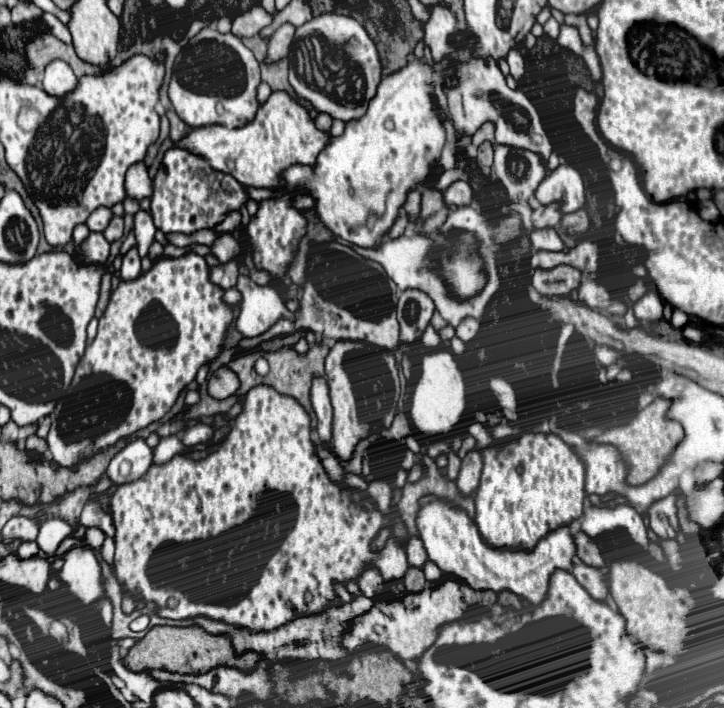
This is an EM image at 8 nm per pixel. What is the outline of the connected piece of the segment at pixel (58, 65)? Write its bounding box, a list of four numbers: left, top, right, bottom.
[44,60,78,98]

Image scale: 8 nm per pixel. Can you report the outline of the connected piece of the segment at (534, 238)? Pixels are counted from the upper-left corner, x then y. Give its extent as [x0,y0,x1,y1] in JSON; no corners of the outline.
[530,228,564,252]

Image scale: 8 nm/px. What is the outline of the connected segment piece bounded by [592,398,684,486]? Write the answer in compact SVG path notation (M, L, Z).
M656 398L652 404L648 404L646 408L642 408L630 422L626 422L622 426L616 426L616 428L608 428L606 432L602 432L596 438L592 438L592 442L612 444L614 448L618 448L622 460L628 466L626 484L636 486L636 484L644 484L650 478L654 478L656 472L660 470L660 466L670 456L670 452L674 450L674 446L682 440L682 436L684 436L682 426L678 422L666 418L668 406L670 406L668 400Z

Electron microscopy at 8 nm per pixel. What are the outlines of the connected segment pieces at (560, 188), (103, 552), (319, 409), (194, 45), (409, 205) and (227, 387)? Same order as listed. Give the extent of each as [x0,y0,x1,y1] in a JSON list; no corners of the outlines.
[[536,166,586,214],[100,536,115,572],[312,378,332,450],[168,28,260,128],[404,190,420,222],[208,368,238,398]]

